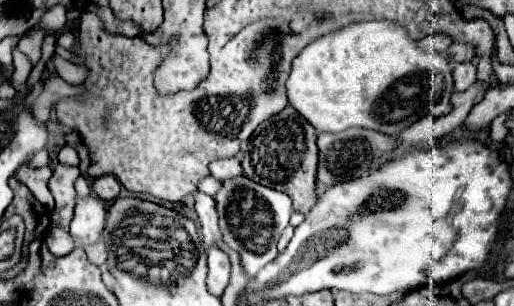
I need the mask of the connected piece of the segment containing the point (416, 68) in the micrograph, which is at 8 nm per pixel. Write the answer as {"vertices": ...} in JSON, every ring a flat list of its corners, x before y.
{"vertices":[[364,21,348,25,306,45,292,61,292,71,286,81,288,103,318,131,338,133,350,127,366,127,386,135,400,135,414,121,450,111,452,69,444,55,424,51,408,37,408,33,390,21]]}

